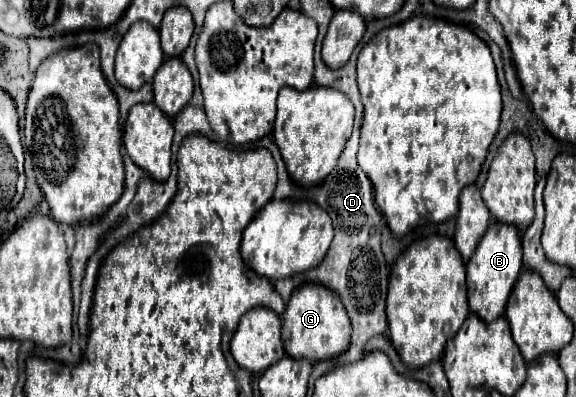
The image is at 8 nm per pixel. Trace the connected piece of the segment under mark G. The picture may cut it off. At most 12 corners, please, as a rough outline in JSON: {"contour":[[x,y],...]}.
{"contour":[[308,282],[282,314],[292,358],[346,352],[352,324],[330,288]]}

